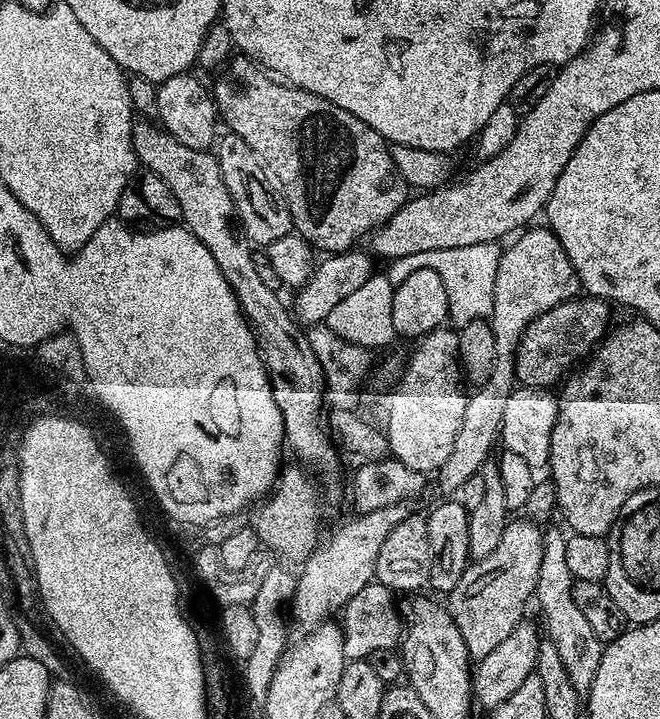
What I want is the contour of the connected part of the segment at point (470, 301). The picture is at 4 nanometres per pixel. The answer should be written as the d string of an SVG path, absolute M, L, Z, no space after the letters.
M479 243L473 246L450 247L447 250L426 250L389 261L384 273L391 284L398 285L417 270L434 270L446 289L449 321L461 328L470 321L487 319L491 315L494 281L497 278L501 251L499 243Z

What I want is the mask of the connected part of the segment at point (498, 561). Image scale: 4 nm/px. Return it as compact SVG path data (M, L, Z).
M520 518L520 520L513 519L505 526L505 533L502 534L502 540L498 542L498 546L495 546L494 550L487 554L486 557L482 557L481 560L473 559L469 563L468 568L462 574L462 578L458 578L458 586L454 586L452 592L447 593L446 607L448 612L454 618L454 622L458 626L458 630L462 634L462 642L466 642L466 650L469 657L473 661L480 661L482 658L486 658L486 654L490 654L490 650L494 650L494 646L502 646L502 642L506 642L506 637L509 636L510 630L514 630L514 626L518 626L520 621L525 619L526 612L524 607L527 606L528 600L530 601L536 594L536 583L538 582L538 569L542 566L542 554L543 554L543 542L545 533L541 531L539 527L527 518Z

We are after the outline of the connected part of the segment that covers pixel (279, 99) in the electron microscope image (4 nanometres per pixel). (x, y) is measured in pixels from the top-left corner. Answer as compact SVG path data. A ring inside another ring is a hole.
M243 54L229 60L216 78L216 85L213 83L210 91L223 127L236 132L238 138L243 138L246 146L258 154L266 174L290 210L293 229L313 249L320 251L321 248L324 254L355 249L359 245L356 243L364 235L365 239L381 228L409 200L410 187L394 166L388 141L378 134L378 130L342 110L342 106L334 106L334 102L318 94L310 94L290 83L281 82L275 75L265 71L255 59Z

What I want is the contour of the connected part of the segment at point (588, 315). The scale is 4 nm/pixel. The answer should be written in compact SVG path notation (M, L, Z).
M573 298L546 310L522 334L516 351L516 379L525 388L551 389L573 371L575 360L583 361L609 331L609 301L599 298Z

